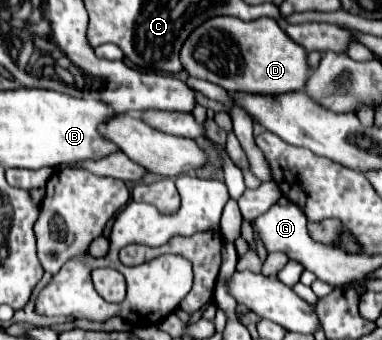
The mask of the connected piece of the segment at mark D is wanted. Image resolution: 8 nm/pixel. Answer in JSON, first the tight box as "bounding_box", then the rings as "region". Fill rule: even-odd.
{"bounding_box":[181,16,309,94],"region":[[[233,16],[209,18],[185,40],[181,64],[189,76],[209,80],[227,92],[281,94],[303,90],[309,74],[307,52],[295,44],[273,18],[257,18],[251,22]]]}

